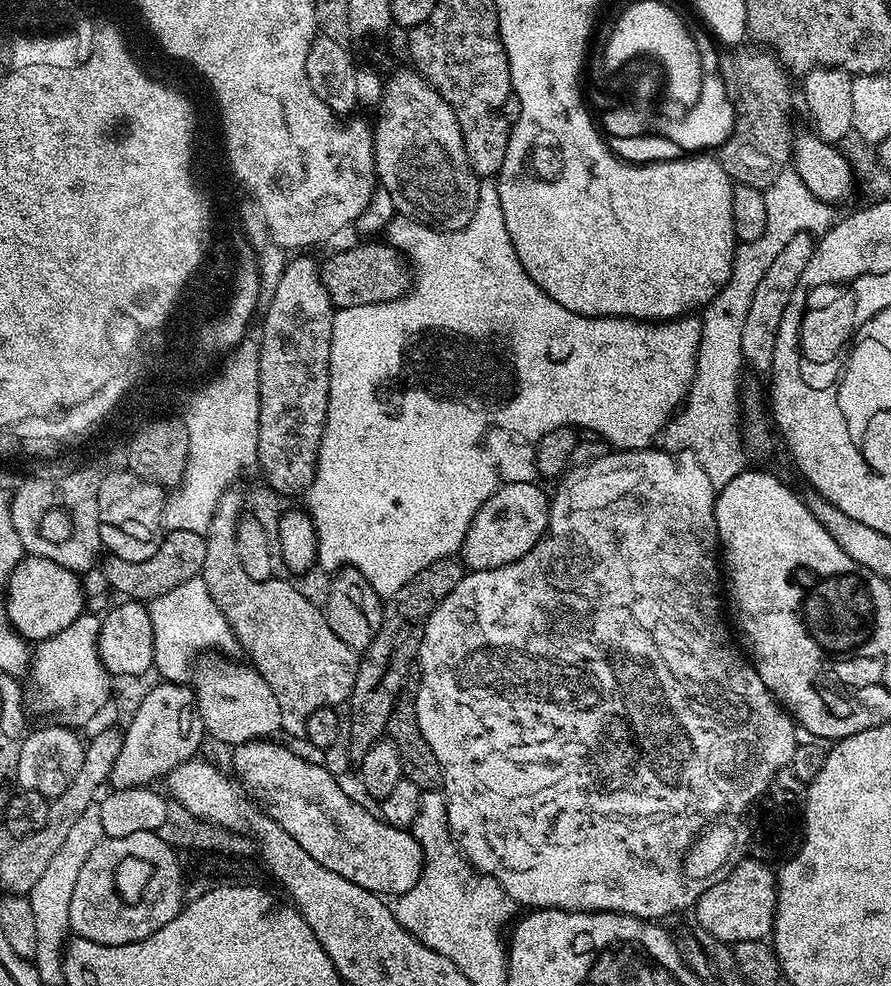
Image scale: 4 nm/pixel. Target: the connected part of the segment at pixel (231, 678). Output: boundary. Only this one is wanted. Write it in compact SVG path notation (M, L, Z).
M228 658L202 660L194 668L194 691L204 731L211 739L213 736L227 746L235 746L272 738L277 735L275 732L281 731L282 710L278 710L278 698L274 698L274 690L270 690L260 672L247 663L231 664Z

